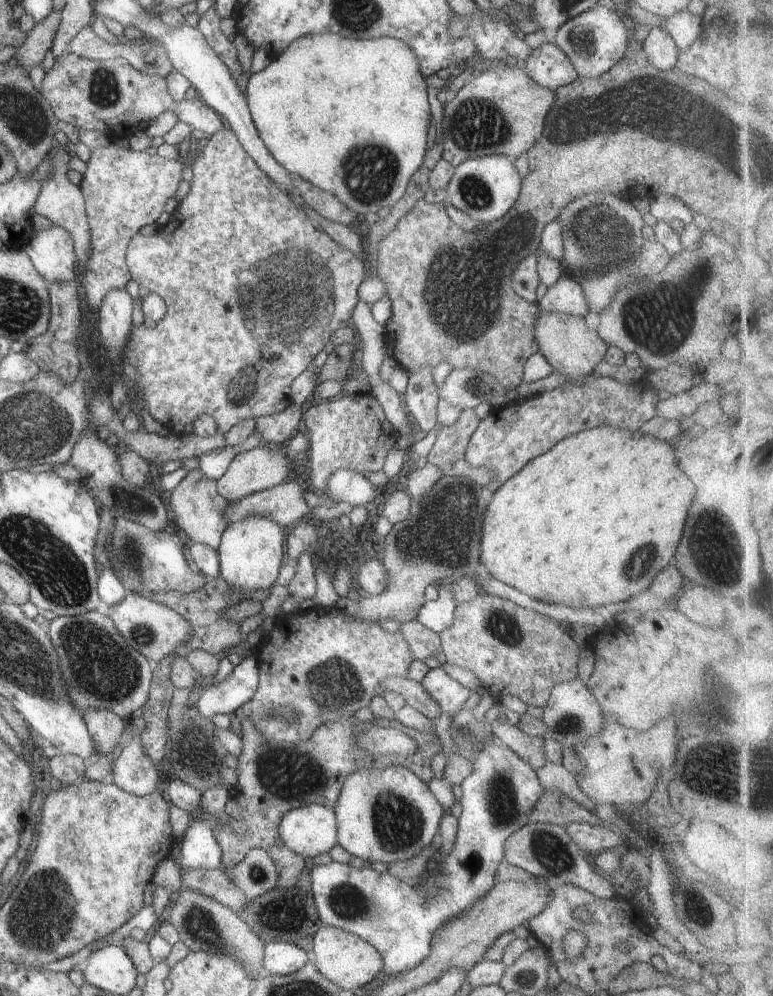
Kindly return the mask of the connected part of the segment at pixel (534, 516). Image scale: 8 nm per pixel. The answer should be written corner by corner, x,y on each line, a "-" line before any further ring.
605,424
581,433
570,435
561,440
544,454
538,455
512,478
503,482
496,489
492,500
485,510
483,527
481,528
481,547
479,559
481,569
496,580
527,594
534,600
548,604
559,604
570,608
591,609
592,607
606,606
606,604
624,603
636,596
647,596
652,580
660,570
674,562
675,554
682,538
682,530
688,518
688,508
694,498
696,490
694,484
684,472
678,468
674,450
657,438
642,434
638,431
615,429

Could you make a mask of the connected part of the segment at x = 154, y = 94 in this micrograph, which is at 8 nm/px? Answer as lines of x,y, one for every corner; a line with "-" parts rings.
64,53
55,60
45,74
41,95
50,103
58,122
63,120
76,129
99,130
103,128
108,136
118,128
132,128
134,124
148,124
166,110
173,110
177,120
202,130
209,137
226,126
224,120
199,99
192,103
176,103
166,85
166,77
147,75
136,70
125,58
116,57
105,61
82,59
73,53

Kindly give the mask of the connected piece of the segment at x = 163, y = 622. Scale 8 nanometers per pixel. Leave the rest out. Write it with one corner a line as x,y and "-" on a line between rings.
132,592
118,604
111,606
107,616
112,619
122,638
148,659
152,666
157,665
168,653
183,646
191,631
190,623
181,614
174,612
170,607
154,602
146,595

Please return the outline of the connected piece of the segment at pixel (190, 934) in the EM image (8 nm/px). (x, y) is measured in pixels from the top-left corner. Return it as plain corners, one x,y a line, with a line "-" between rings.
180,888
178,894
173,895
172,901
165,914
180,933
181,941
188,946
188,950
210,952
210,954
231,954
241,963
250,976
256,976
262,968
265,955
265,945
250,929
251,925
240,920
239,912
225,907
213,898
202,896
201,893
190,889

